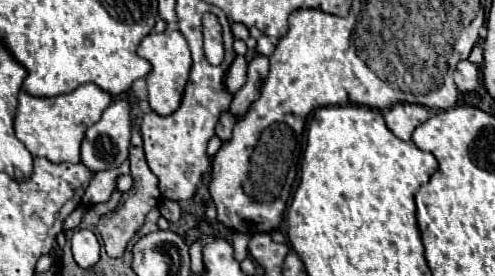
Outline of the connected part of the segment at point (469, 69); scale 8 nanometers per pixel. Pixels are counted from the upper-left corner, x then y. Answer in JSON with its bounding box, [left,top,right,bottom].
[455,60,479,92]

